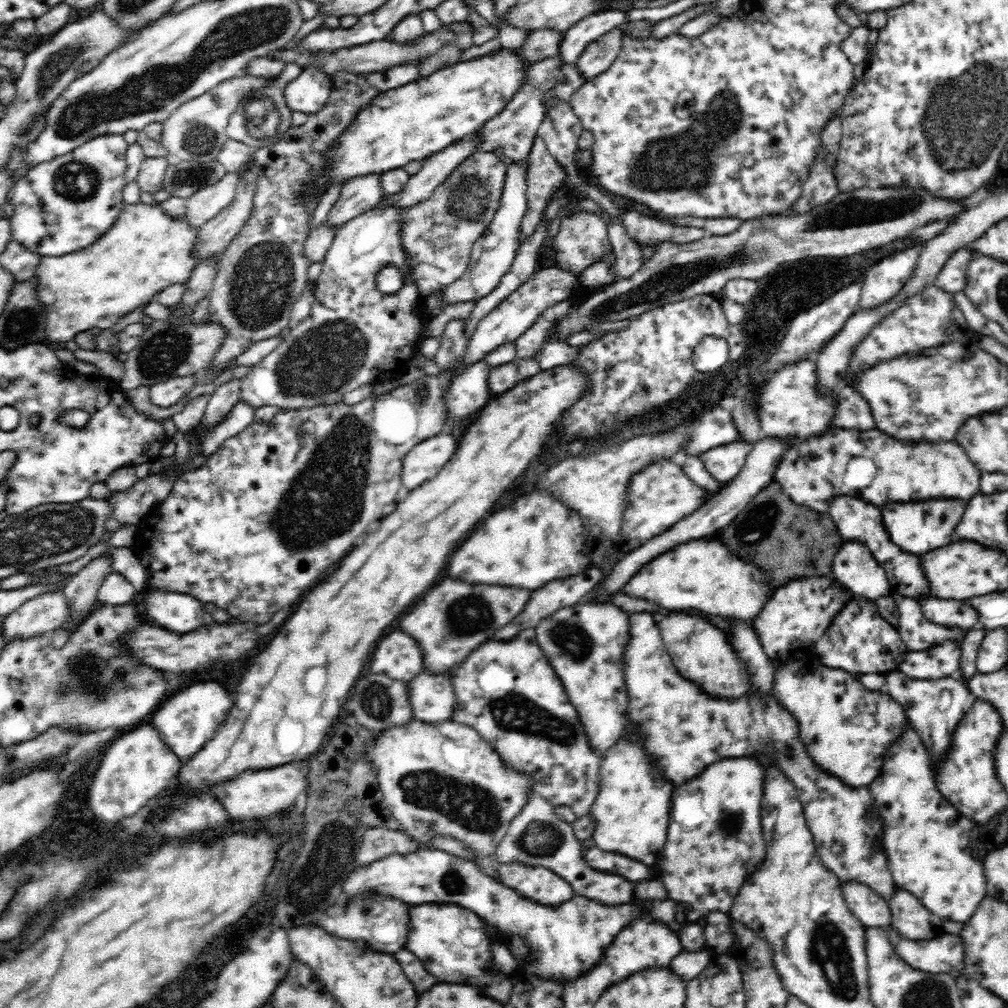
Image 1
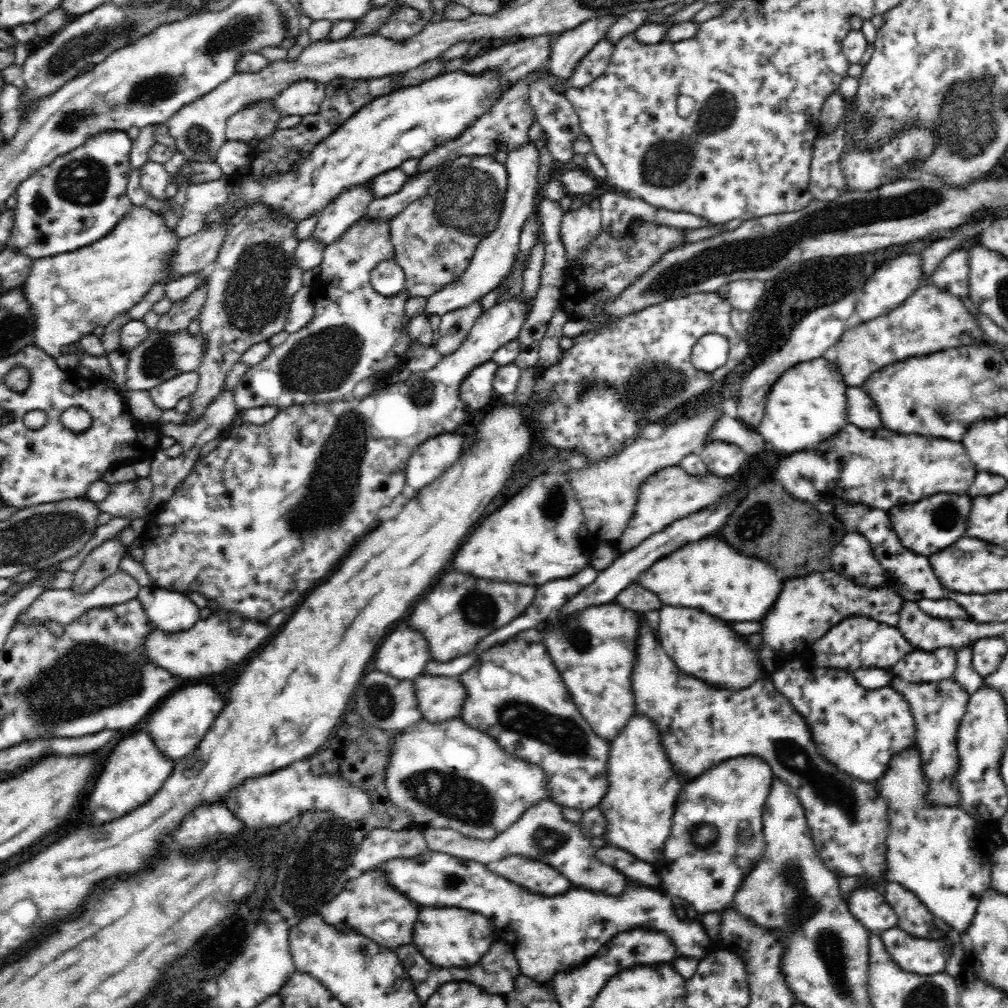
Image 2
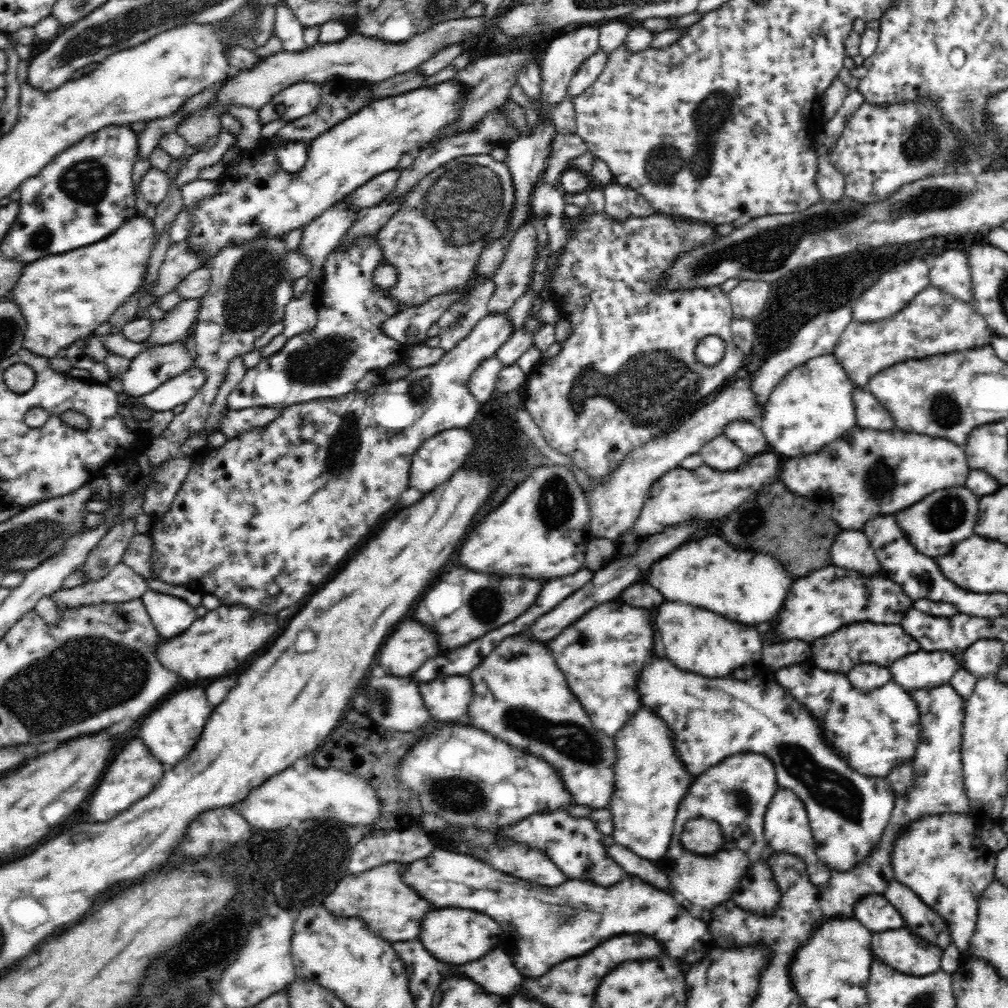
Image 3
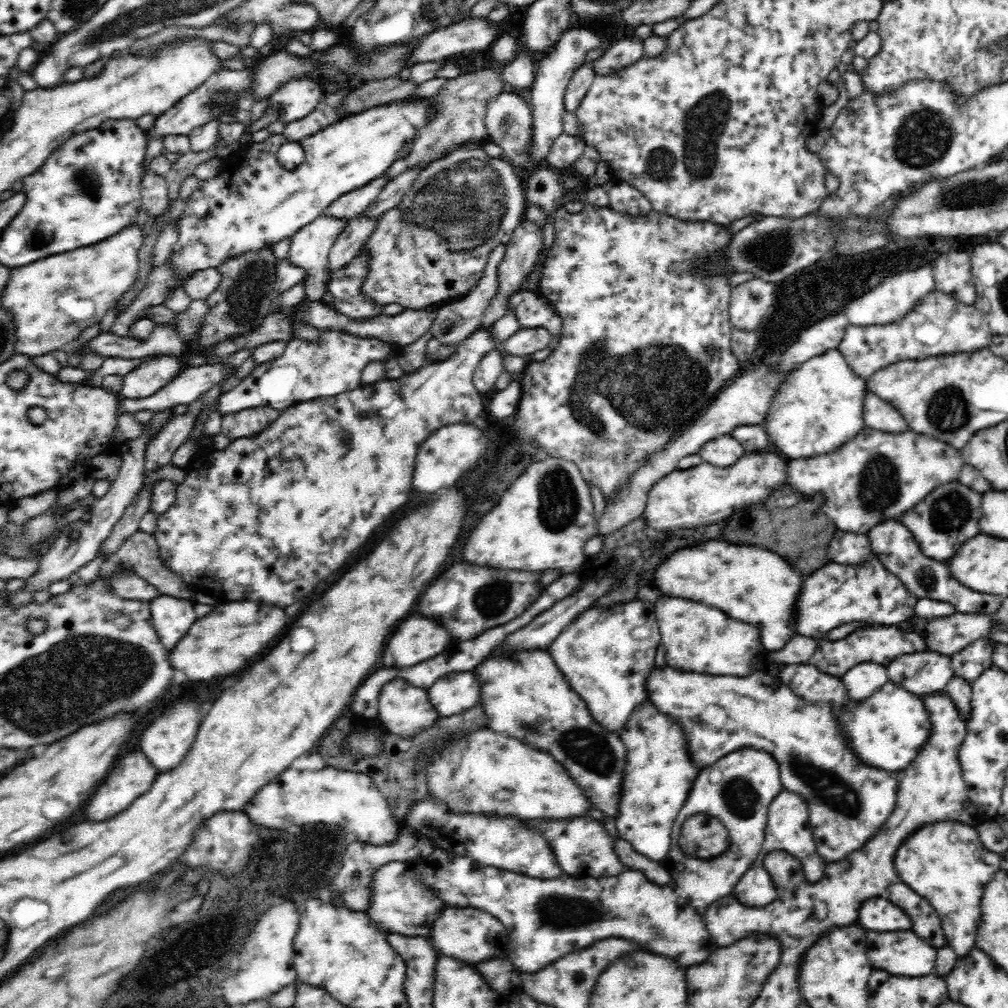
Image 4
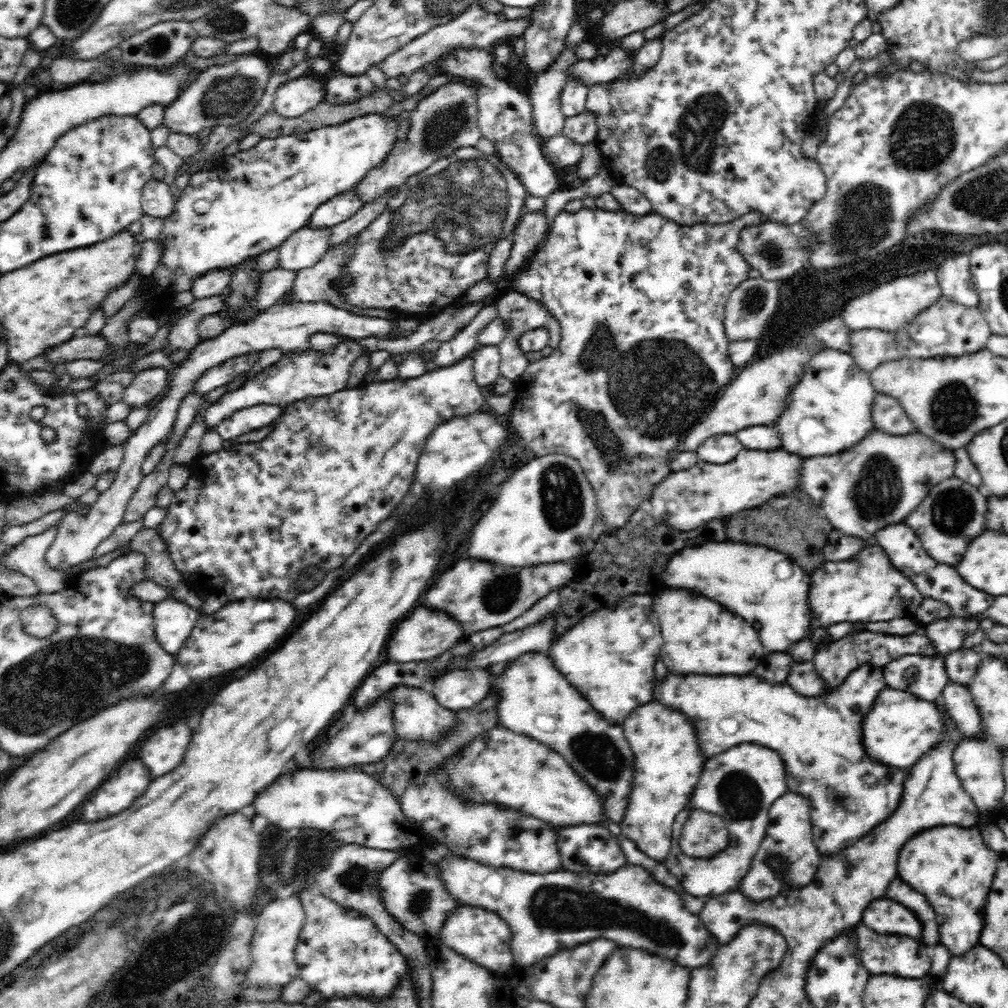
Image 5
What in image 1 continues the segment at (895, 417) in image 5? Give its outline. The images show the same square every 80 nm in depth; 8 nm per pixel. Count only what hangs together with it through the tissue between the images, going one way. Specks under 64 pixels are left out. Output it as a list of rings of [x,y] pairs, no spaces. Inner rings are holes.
[[[845,384],[837,391],[836,399],[836,413],[833,419],[832,426],[841,429],[856,429],[860,431],[867,431],[876,429],[874,418],[864,399],[851,386]]]

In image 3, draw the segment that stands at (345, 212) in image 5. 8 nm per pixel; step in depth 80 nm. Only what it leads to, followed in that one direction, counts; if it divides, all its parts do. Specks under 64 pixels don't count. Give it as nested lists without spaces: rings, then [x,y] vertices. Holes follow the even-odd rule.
[[[400,169],[389,170],[383,172],[379,176],[372,178],[367,184],[356,189],[345,197],[349,204],[353,204],[355,208],[368,208],[374,206],[385,198],[396,188],[398,180],[400,180]]]

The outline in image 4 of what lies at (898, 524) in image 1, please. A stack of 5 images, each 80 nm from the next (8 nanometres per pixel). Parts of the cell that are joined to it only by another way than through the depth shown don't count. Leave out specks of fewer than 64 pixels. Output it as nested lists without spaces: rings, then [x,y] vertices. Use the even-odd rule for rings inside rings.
[[[952,481],[935,488],[926,500],[919,502],[898,520],[902,520],[902,524],[912,532],[918,547],[927,557],[937,561],[948,560],[966,540],[978,534],[978,520],[983,516],[980,502],[980,493],[960,481]]]

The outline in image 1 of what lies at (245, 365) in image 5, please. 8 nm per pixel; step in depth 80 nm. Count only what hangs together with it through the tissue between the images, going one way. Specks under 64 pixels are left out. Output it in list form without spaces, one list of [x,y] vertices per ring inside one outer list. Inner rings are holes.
[[[194,376],[170,378],[150,386],[150,403],[160,408],[169,408],[195,388]]]

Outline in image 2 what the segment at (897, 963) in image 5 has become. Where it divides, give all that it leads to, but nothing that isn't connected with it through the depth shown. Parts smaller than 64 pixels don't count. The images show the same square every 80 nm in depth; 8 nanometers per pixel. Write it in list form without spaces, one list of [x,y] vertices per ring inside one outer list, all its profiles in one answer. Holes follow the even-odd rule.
[[[900,928],[880,932],[888,954],[900,968],[916,974],[944,973],[948,959],[954,952],[949,938],[926,940],[913,938]]]

